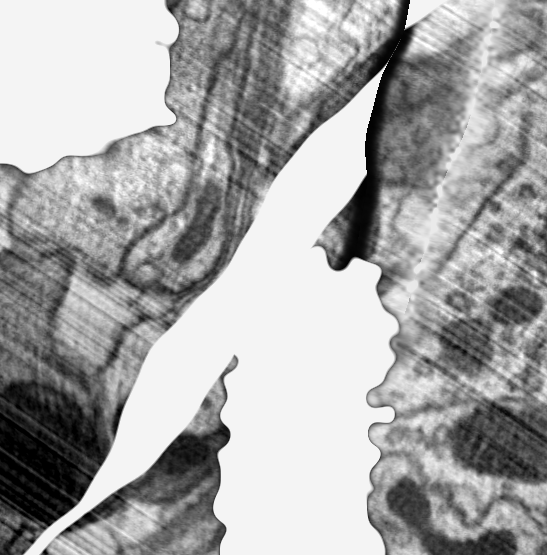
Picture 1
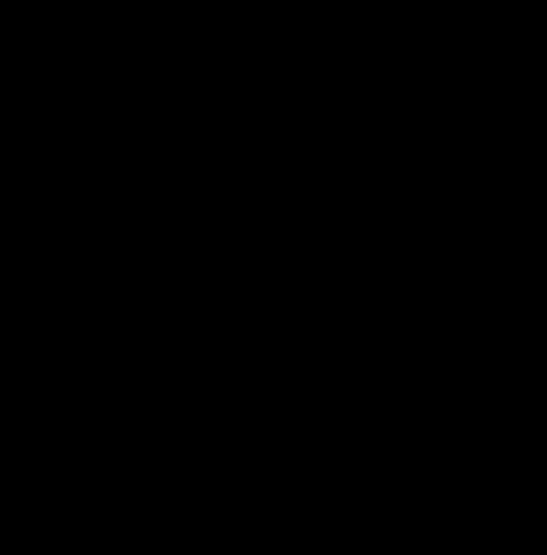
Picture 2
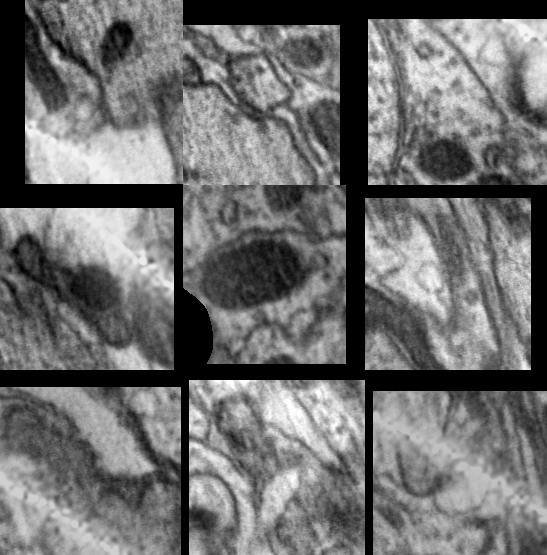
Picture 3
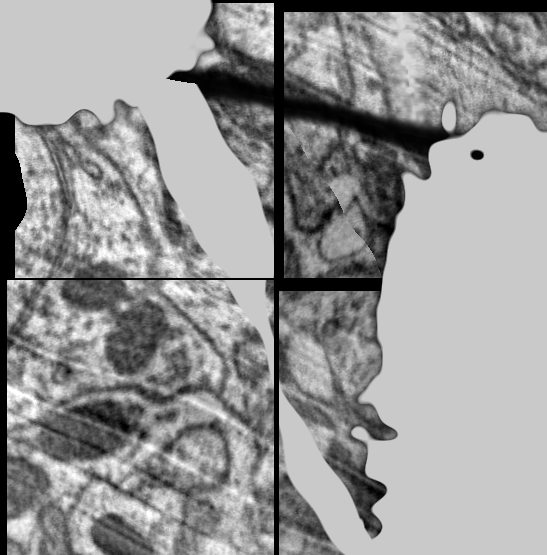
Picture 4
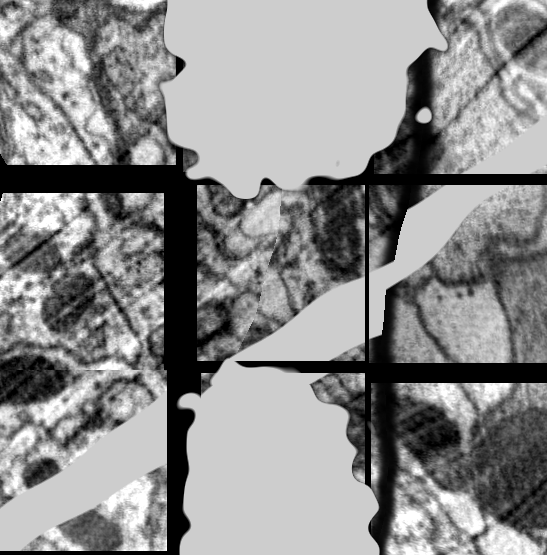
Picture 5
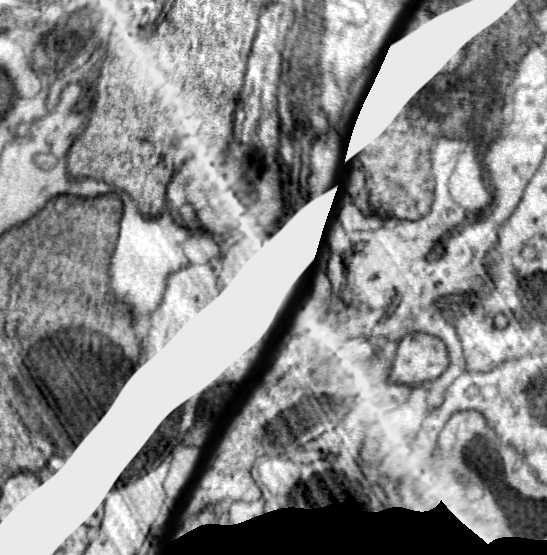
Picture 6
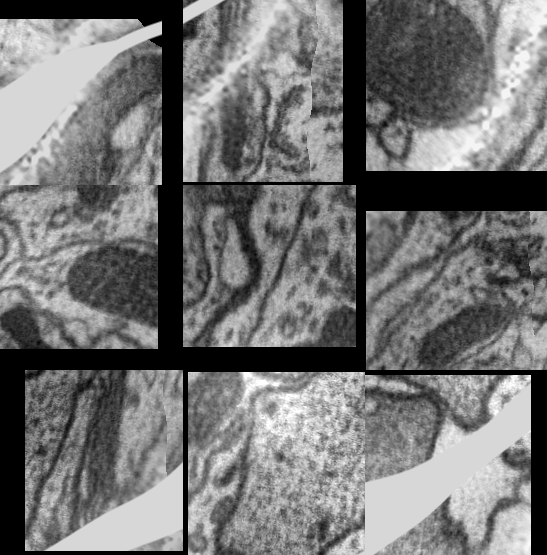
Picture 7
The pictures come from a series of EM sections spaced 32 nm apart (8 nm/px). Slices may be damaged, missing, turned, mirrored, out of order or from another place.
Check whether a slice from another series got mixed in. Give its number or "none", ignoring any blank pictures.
none

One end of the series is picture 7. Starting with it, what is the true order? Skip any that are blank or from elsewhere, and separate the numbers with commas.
7, 6, 1, 3, 5, 4

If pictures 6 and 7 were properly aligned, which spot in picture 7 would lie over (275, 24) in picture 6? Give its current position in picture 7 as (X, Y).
(87, 410)

